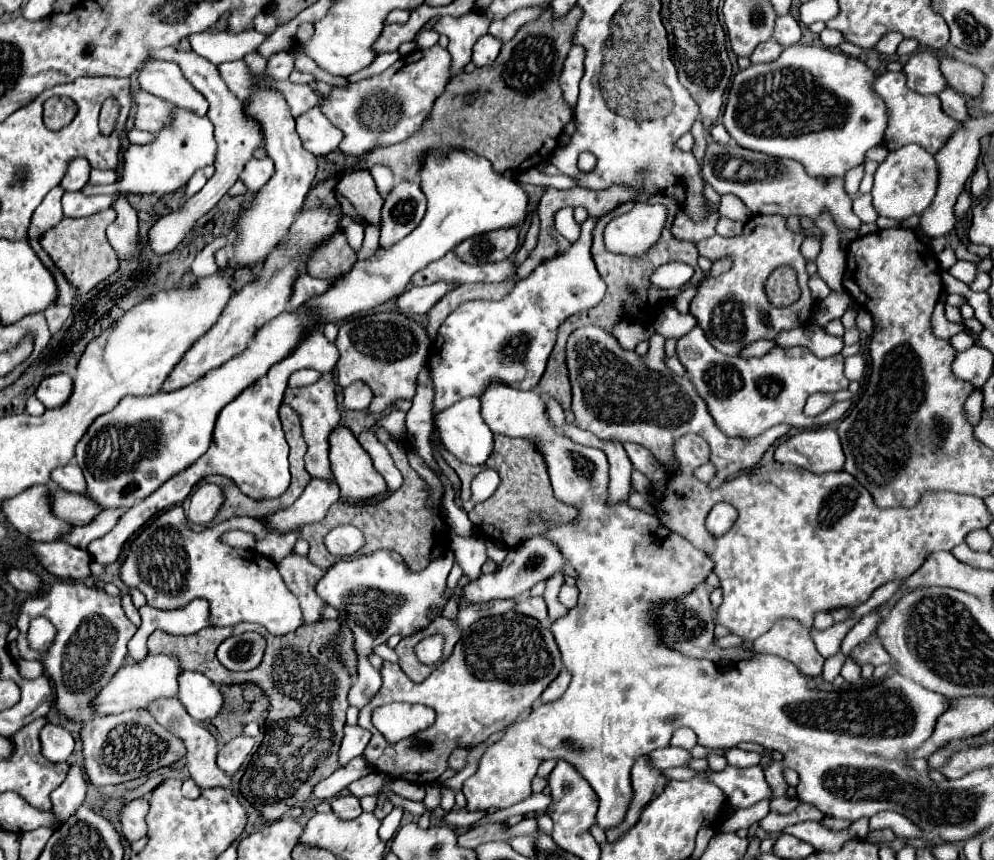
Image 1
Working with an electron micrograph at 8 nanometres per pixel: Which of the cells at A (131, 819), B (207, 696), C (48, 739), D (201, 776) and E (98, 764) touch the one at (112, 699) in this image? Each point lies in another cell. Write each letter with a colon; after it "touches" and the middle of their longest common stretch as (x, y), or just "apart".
A: apart
B: touches (178, 683)
C: apart
D: touches (160, 699)
E: touches (121, 711)

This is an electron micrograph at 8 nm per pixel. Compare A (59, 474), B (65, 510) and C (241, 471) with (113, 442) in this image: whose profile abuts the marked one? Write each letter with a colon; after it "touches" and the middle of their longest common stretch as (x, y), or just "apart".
A: touches (82, 474)
B: touches (95, 501)
C: touches (218, 415)

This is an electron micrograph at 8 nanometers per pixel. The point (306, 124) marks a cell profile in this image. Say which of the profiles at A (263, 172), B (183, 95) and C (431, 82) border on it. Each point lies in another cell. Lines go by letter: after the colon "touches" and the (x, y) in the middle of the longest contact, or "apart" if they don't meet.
A: apart
B: apart
C: touches (332, 124)

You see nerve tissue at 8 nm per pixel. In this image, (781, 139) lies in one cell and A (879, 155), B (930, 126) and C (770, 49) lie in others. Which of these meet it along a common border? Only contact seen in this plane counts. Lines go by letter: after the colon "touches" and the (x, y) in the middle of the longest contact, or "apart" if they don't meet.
A: touches (869, 149)
B: touches (885, 107)
C: touches (771, 60)

